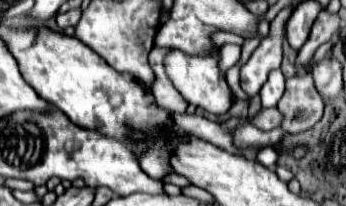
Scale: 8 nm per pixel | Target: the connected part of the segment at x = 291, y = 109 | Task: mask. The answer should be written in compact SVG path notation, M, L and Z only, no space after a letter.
M310 74L286 80L286 92L278 102L278 110L284 116L280 128L288 134L306 132L322 118L324 102L320 94L314 90Z

